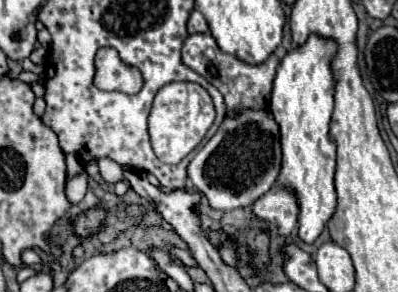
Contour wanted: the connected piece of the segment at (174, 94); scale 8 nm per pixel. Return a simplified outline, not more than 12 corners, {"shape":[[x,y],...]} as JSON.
{"shape":[[167,83],[149,113],[159,159],[201,143],[215,105],[199,83]]}

